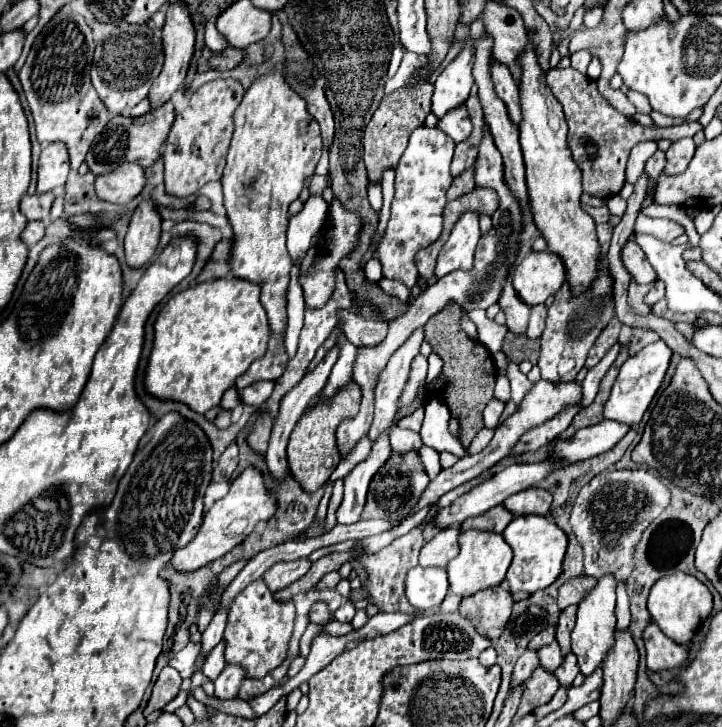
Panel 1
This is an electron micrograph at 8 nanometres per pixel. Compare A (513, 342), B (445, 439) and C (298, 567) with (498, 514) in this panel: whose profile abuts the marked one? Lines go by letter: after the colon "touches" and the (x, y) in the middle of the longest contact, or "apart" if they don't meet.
A: apart
B: apart
C: apart

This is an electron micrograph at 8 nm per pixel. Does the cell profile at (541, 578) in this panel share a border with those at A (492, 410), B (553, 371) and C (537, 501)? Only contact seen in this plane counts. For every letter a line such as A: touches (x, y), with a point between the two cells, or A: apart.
A: apart
B: apart
C: touches (532, 513)

